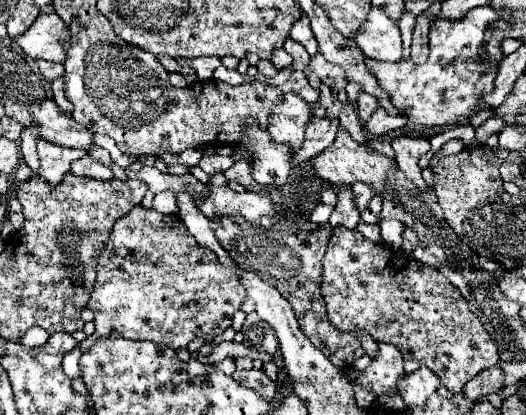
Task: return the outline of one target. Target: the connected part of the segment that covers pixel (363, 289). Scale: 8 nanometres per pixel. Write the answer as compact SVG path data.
M333 228L323 258L323 300L333 328L365 330L375 342L397 346L405 358L405 372L427 366L453 394L459 394L483 368L499 362L495 342L451 282L441 280L435 268L401 256L401 250L371 242L359 230Z

